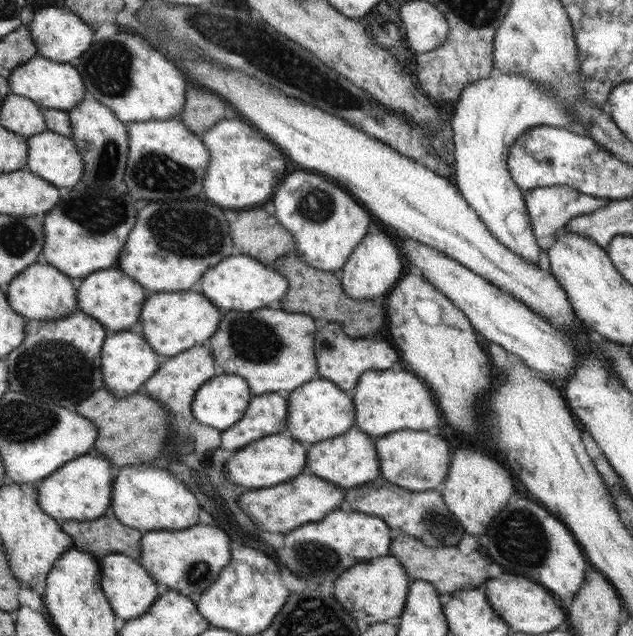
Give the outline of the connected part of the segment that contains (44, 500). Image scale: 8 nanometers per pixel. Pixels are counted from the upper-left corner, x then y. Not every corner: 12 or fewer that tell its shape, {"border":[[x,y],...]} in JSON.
{"border":[[77,457],[37,484],[59,523],[109,514],[116,471]]}

